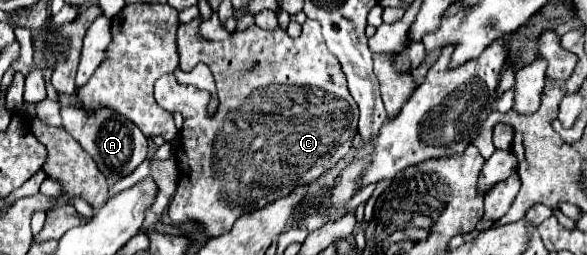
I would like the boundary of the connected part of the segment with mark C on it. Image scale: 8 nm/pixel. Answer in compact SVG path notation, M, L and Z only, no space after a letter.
M196 17L194 21L190 23L180 23L178 27L178 33L176 33L176 45L178 45L178 55L180 55L180 69L182 71L192 71L198 63L206 63L214 75L214 81L216 81L216 91L218 91L218 99L220 99L220 107L216 111L214 117L208 117L206 115L206 105L210 101L210 93L208 91L202 91L194 85L180 85L174 75L162 75L160 81L156 81L154 85L154 97L156 97L156 103L160 103L160 107L164 107L166 111L180 111L182 117L184 117L184 125L180 129L180 141L182 141L182 157L184 157L184 163L182 163L182 175L178 179L178 189L176 193L172 195L170 199L170 205L168 205L168 215L172 219L172 223L176 225L182 225L182 223L196 223L202 227L202 233L212 239L212 237L218 237L222 233L228 233L230 227L234 225L234 221L238 217L242 217L242 213L250 213L254 209L260 209L264 207L266 203L270 201L276 201L278 197L284 197L284 195L290 195L298 185L306 185L310 183L312 179L318 179L322 173L326 173L328 169L332 169L338 161L342 161L348 153L350 153L350 147L352 147L352 139L354 135L358 133L358 107L354 105L354 99L350 97L348 93L348 87L346 87L346 77L338 65L338 59L326 49L326 43L324 43L324 37L320 33L320 25L318 21L310 21L306 19L304 27L302 27L302 33L300 37L292 39L288 37L288 33L284 33L284 29L274 29L274 31L266 31L266 29L260 29L256 25L250 25L248 29L244 31L234 31L230 35L230 39L224 39L224 41L210 41L206 37L200 35L200 23L202 23L202 17Z

